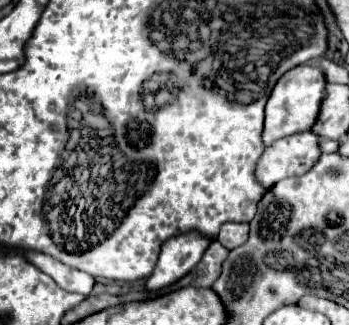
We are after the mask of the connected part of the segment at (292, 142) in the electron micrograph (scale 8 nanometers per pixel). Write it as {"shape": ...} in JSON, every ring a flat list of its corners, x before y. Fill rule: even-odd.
{"shape":[[311,131,283,137,269,145,257,161,255,179,269,189,285,177,305,175,321,157,319,137]]}

